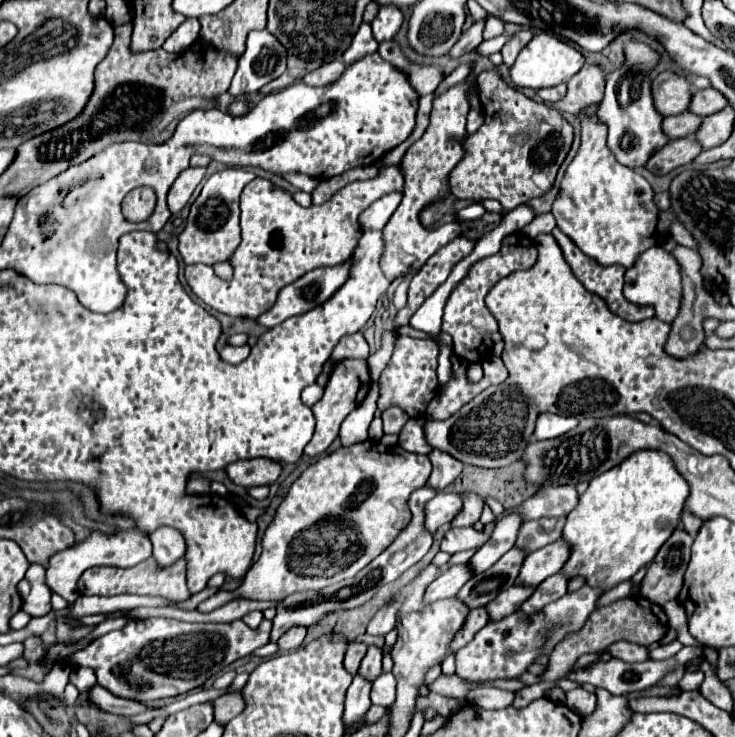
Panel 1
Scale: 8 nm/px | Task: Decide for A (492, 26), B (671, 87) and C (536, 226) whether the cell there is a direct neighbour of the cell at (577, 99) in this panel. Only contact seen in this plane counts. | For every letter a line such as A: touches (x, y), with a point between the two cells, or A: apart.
A: apart
B: apart
C: apart

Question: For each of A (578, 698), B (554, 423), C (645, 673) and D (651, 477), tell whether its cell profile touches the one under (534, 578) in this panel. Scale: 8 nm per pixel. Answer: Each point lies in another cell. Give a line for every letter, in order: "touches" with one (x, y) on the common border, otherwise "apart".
A: apart
B: apart
C: apart
D: touches (569, 552)

